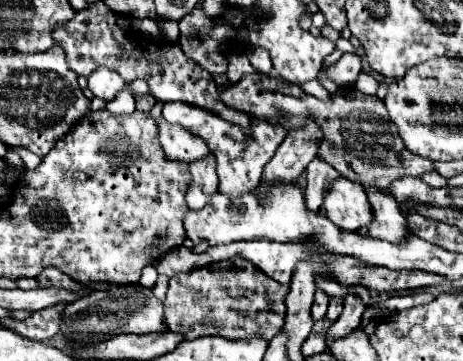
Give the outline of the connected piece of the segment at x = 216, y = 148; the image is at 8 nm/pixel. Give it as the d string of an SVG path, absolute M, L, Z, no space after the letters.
M179 102L165 104L163 118L169 124L179 124L179 126L187 128L195 136L201 136L203 140L207 140L207 144L211 144L211 152L217 158L219 192L225 194L229 200L237 200L243 194L257 188L259 176L263 174L263 168L265 168L265 162L269 162L273 158L275 150L287 136L283 126L269 124L269 122L255 118L255 128L251 128L251 136L255 136L255 140L243 140L243 132L239 132L239 128L235 128L233 124L227 124L219 116L211 116L211 112L203 112L201 108L191 108L189 104L179 104Z

